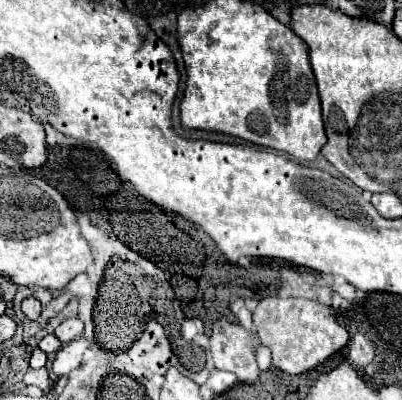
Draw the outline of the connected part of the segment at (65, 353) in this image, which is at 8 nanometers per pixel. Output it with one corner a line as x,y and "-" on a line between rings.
80,338
80,340
74,340
74,342
68,342
64,344
58,352
56,352
56,358
52,362
52,372
58,376
58,378
64,378
68,376
72,370
76,370
82,362
82,354
86,352
88,348
88,340
86,338

